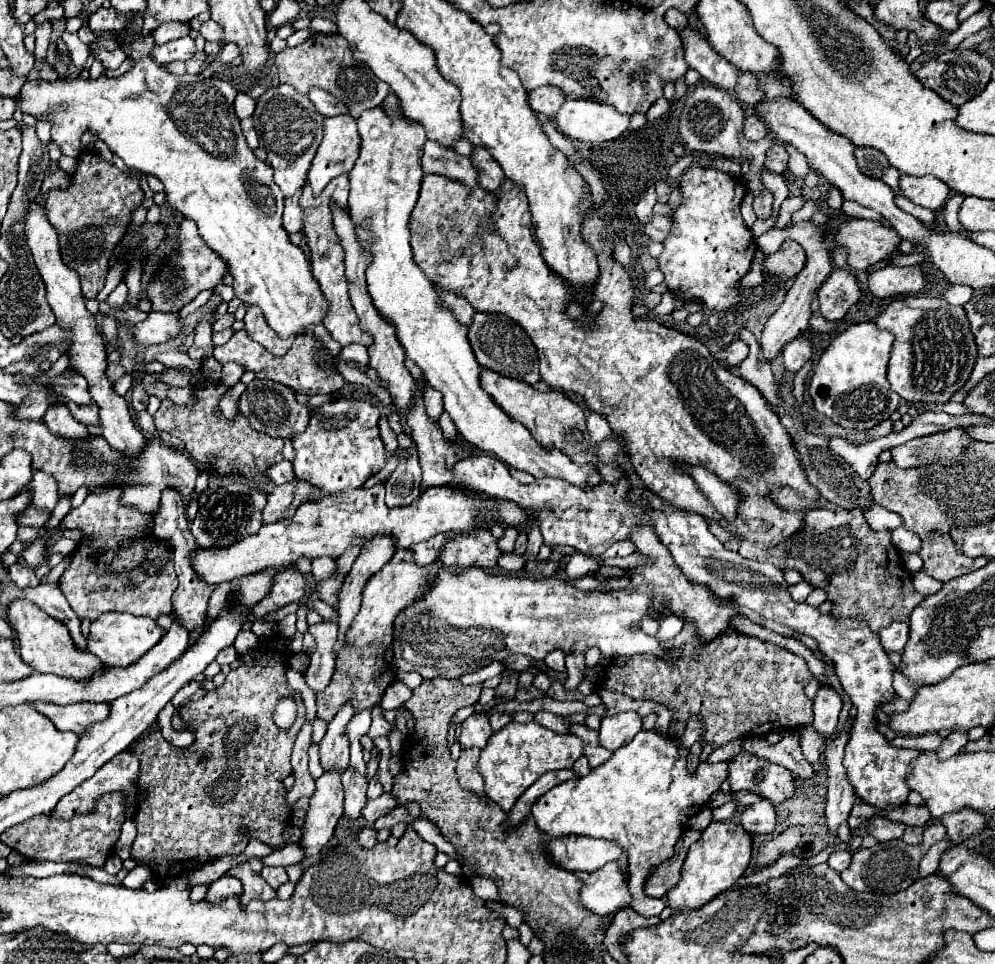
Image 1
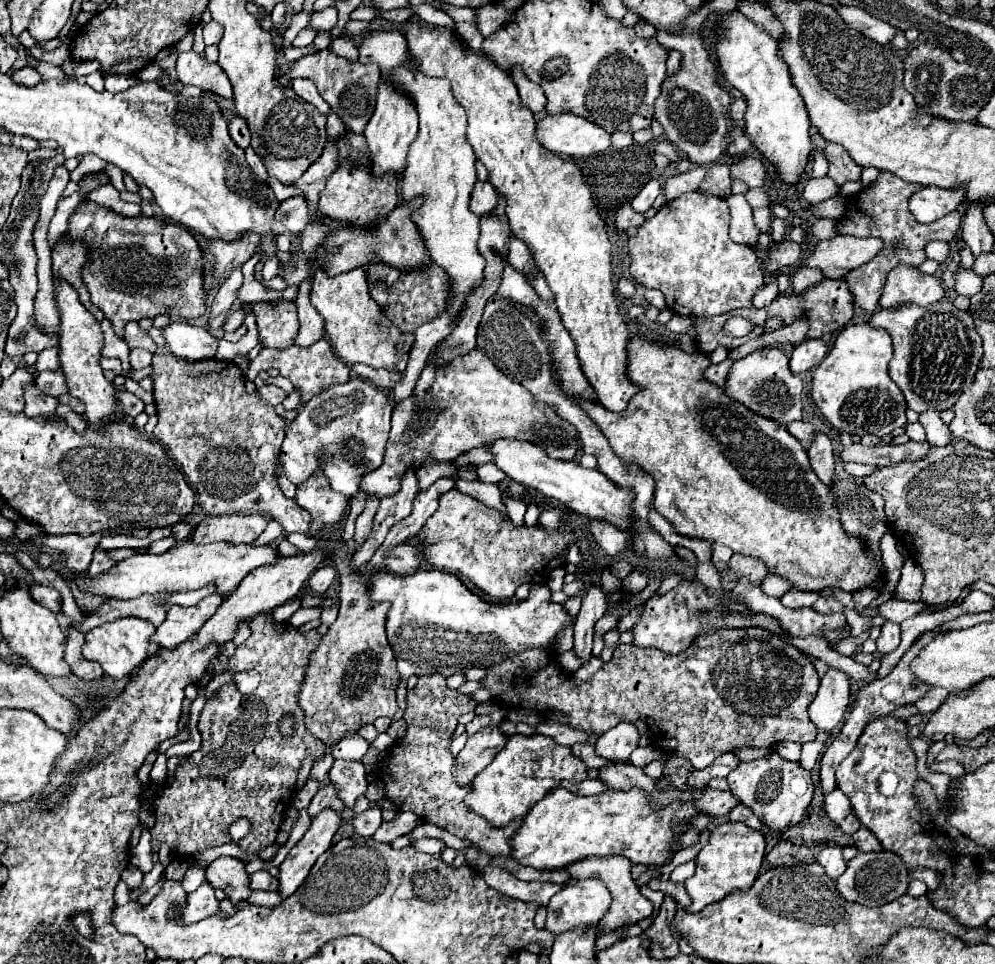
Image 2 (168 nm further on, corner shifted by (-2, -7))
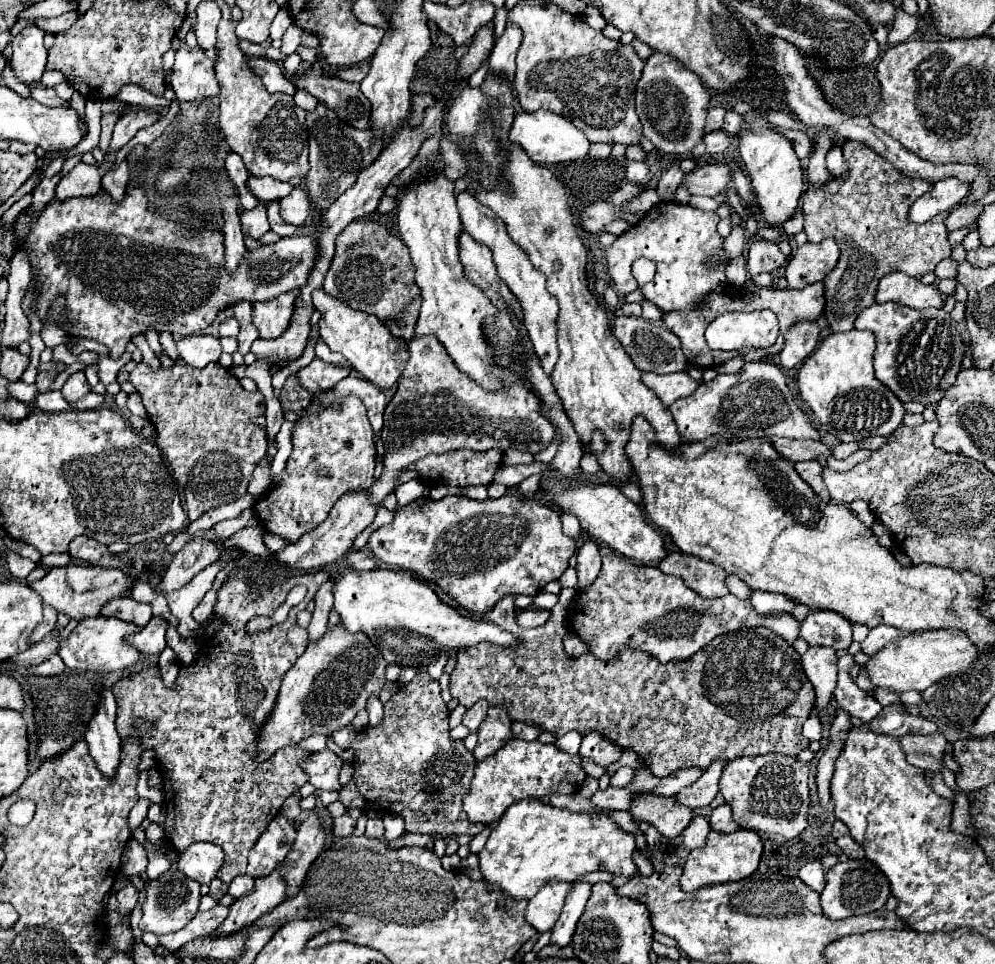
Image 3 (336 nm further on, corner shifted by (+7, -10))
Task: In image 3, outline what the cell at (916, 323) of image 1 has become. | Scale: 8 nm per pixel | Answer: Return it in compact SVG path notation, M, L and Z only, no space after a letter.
M875 303L859 313L855 329L871 329L875 333L875 377L887 385L901 403L917 401L935 409L961 371L965 343L957 321L943 309L911 309L899 303Z

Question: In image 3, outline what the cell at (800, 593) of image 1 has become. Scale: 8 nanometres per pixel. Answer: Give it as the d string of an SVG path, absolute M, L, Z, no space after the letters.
M753 591L751 605L757 609L757 613L793 613L797 607L801 607L799 601L777 595L777 593L767 593L767 591Z

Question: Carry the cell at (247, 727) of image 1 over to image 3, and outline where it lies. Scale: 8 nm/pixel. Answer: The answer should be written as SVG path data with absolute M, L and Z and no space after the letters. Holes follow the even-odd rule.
M235 569L229 579L219 589L219 597L215 603L215 613L223 615L227 623L221 627L221 631L215 637L207 637L201 643L199 653L193 659L193 665L183 665L175 687L167 689L161 681L161 677L155 677L149 669L143 669L131 677L125 677L113 685L113 693L117 697L116 729L121 738L133 733L133 721L135 717L149 717L149 721L155 721L155 729L147 733L143 739L143 747L155 749L155 757L159 763L159 773L163 775L163 791L165 801L165 833L167 843L179 853L185 851L195 841L209 841L215 845L221 845L225 853L224 864L216 877L229 884L235 877L246 874L248 855L251 845L263 835L263 829L271 823L271 819L279 813L283 801L303 783L309 781L307 773L301 769L301 761L311 757L311 751L301 749L297 743L283 747L281 751L273 753L267 761L257 761L257 733L273 713L273 707L277 703L279 687L285 677L285 673L293 667L295 659L305 651L309 639L307 629L297 627L295 615L307 607L307 603L315 597L317 589L323 581L327 581L327 571L317 573L305 573L305 575L293 575L287 579L279 577L267 577L263 573L249 573L247 569ZM303 583L307 587L305 601L291 607L289 617L273 625L267 633L255 633L247 635L245 625L253 615L271 615L275 609L285 601L289 589Z

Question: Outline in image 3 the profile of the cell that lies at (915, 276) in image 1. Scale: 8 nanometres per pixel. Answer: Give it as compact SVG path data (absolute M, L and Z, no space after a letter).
M893 271L881 277L875 301L877 303L895 301L911 309L943 305L943 297L935 285L923 285L919 279L909 277L907 273L901 273L901 271Z

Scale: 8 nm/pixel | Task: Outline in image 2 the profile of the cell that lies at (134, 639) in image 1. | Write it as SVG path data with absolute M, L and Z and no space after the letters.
M120 618L116 622L90 630L82 646L82 656L86 660L98 662L106 676L124 678L124 674L130 674L136 666L140 666L148 656L152 656L158 650L158 646L150 642L154 630L156 628L152 626L152 622L144 622L142 618Z

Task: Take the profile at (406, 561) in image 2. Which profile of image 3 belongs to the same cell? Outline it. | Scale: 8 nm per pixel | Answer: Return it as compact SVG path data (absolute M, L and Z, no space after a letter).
M351 551L351 553L345 557L345 561L347 561L349 567L361 569L361 571L375 569L375 559L373 559L371 555L367 555L365 551Z

